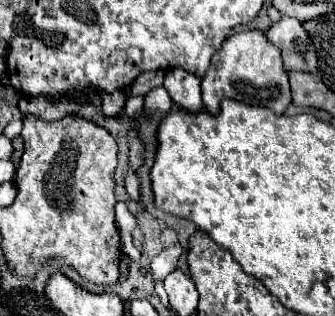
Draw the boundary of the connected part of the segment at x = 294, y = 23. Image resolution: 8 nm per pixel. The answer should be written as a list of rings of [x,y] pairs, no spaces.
[[[283,18],[275,22],[267,30],[267,36],[281,48],[283,64],[287,70],[319,74],[317,48],[297,18]]]

